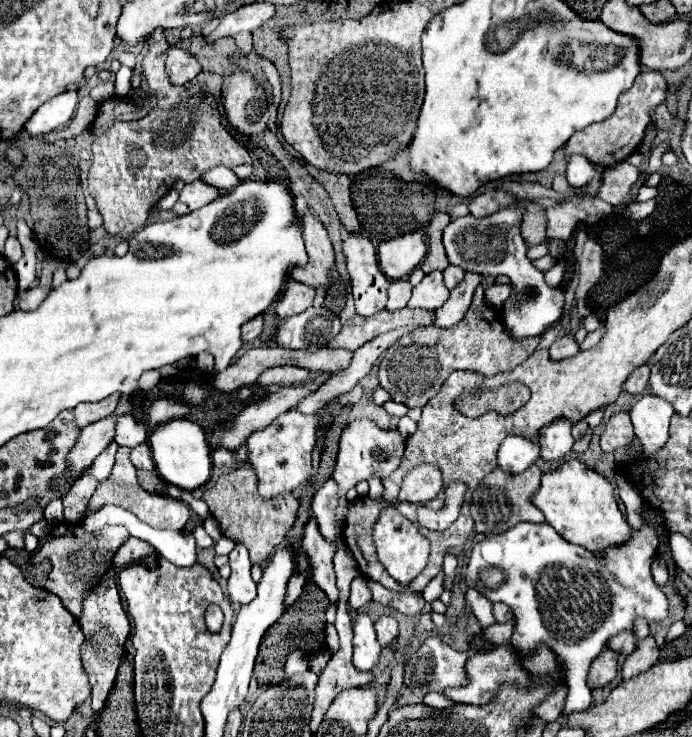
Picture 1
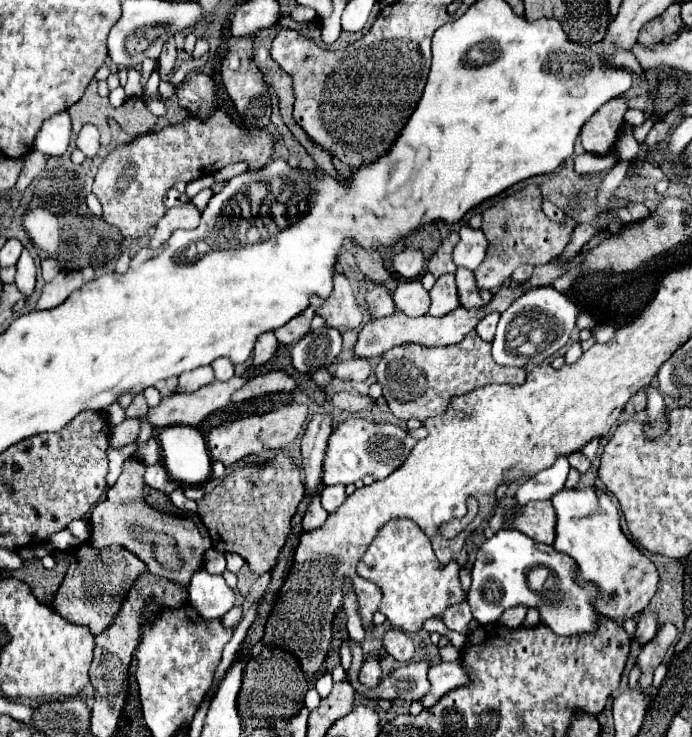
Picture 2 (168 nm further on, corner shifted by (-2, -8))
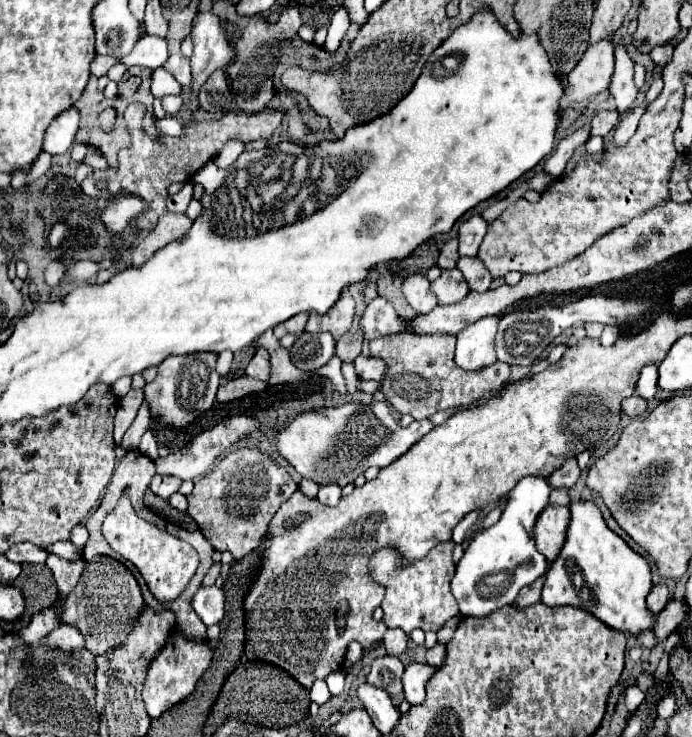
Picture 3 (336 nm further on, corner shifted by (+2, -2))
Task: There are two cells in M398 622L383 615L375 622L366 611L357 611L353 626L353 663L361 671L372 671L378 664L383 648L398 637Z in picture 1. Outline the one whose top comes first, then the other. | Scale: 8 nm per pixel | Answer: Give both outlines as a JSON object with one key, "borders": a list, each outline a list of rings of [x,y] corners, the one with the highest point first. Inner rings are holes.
{"borders":[[[[357,611],[353,626],[353,663],[361,671],[372,671],[378,664],[383,646],[380,646],[374,621],[366,611]]],[[[383,615],[374,622],[374,629],[380,646],[388,650],[390,643],[398,637],[398,626],[397,620],[389,615]]]]}

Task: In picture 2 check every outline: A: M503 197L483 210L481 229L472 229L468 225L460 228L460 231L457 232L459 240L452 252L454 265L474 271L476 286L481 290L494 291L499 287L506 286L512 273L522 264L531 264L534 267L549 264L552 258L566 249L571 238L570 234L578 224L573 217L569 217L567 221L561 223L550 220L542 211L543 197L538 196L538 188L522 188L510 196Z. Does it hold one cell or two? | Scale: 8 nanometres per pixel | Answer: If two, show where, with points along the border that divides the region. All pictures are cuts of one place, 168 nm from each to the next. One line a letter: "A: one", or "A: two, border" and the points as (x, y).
A: two, border (481, 228), (482, 233), (489, 242), (489, 246), (484, 259), (474, 271)

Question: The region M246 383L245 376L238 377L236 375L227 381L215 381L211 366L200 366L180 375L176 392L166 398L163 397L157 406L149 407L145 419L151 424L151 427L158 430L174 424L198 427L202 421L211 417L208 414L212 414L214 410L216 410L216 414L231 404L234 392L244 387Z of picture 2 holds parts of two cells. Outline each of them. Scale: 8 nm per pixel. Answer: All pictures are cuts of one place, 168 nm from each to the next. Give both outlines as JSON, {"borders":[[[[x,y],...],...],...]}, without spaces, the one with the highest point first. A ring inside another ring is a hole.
{"borders":[[[[200,366],[180,375],[175,393],[190,393],[212,381],[215,379],[211,366]]],[[[234,376],[227,381],[212,381],[209,384],[205,384],[200,389],[192,391],[190,393],[174,393],[171,396],[166,396],[162,398],[162,401],[157,404],[157,406],[149,407],[147,415],[145,415],[146,421],[151,424],[154,429],[161,430],[161,428],[172,426],[174,424],[184,424],[187,426],[198,427],[202,421],[208,420],[215,411],[215,414],[220,412],[221,409],[226,408],[232,403],[232,396],[234,392],[238,391],[240,388],[244,387],[247,383],[247,378],[245,376],[238,377]]]]}

